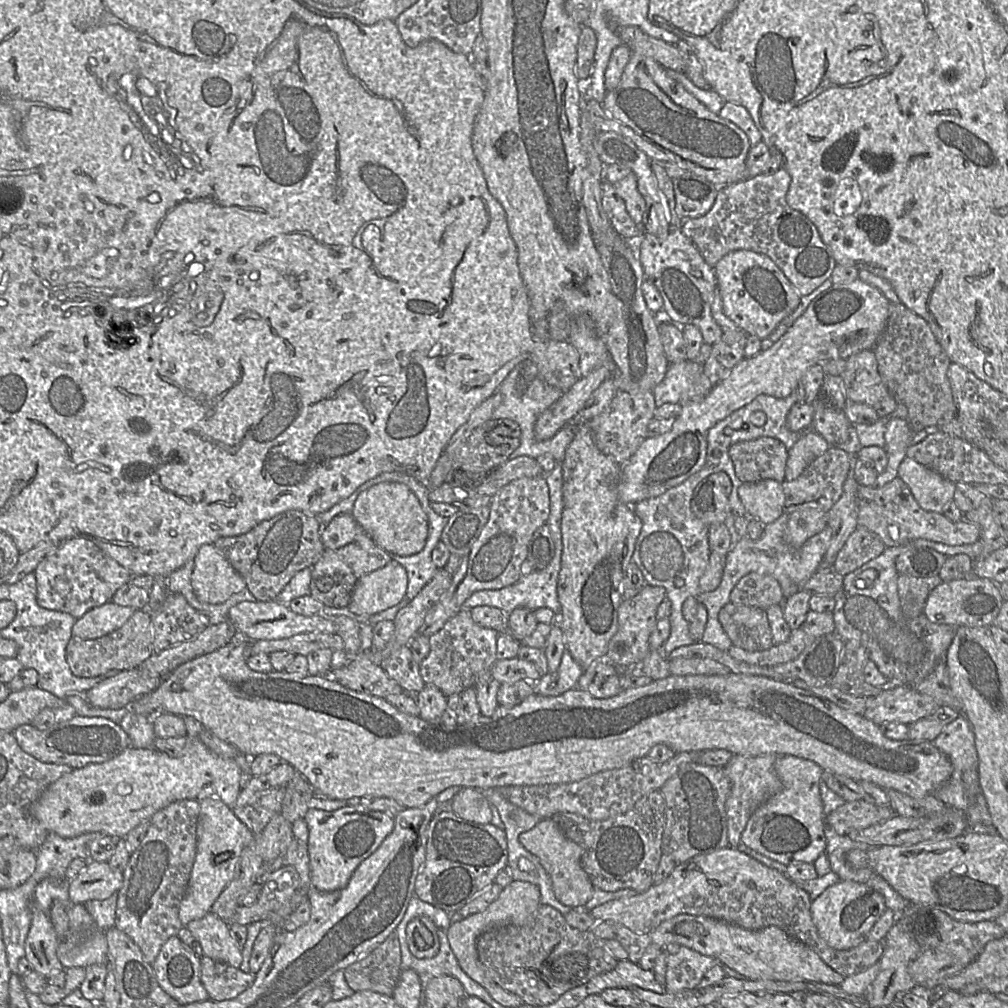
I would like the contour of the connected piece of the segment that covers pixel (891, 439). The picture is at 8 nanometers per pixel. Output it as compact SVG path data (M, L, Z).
M903 418L889 420L885 431L888 462L883 472L878 474L877 485L883 486L898 477L898 468L905 457L907 448L913 443L914 431L908 421Z

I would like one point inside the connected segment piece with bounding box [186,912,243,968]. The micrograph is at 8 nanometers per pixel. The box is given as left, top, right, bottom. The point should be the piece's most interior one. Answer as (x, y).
(213, 934)

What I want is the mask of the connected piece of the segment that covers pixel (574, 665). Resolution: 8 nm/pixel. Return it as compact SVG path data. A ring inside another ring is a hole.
M565 651L558 669L542 675L534 684L534 692L547 697L559 696L575 689L582 673L583 669L580 665Z

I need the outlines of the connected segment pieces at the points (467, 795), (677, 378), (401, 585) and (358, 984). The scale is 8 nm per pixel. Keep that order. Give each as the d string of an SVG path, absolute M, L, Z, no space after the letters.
M462 787L451 799L451 811L478 824L488 824L493 818L490 803L475 788Z
M686 359L670 364L664 379L652 392L659 407L665 403L685 404L700 400L712 387L702 364Z
M393 560L356 583L347 608L357 615L383 612L404 599L407 584L406 569Z
M396 933L360 960L344 969L344 977L355 992L373 991L392 996L402 971L401 948Z

